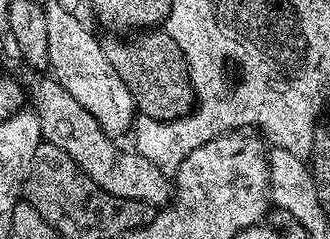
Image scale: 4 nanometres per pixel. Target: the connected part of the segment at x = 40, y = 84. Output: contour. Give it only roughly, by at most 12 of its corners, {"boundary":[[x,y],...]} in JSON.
{"boundary":[[53,77],[35,82],[43,141],[95,187],[165,207],[169,175],[113,137]]}

